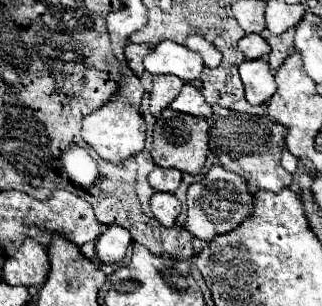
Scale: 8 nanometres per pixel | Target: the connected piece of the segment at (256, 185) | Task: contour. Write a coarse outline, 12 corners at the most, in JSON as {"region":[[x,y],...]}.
{"region":[[213,107],[211,151],[249,193],[293,177],[279,163],[285,127]]}

